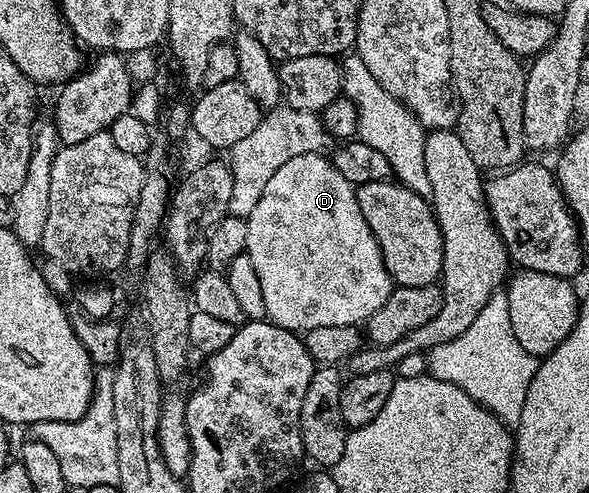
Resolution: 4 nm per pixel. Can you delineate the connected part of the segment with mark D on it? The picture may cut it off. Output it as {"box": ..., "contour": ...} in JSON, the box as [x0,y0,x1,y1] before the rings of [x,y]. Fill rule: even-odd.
{"box":[246,155,394,332],"contour":[[[325,155],[295,156],[282,165],[282,168],[267,181],[261,199],[258,200],[258,204],[255,205],[247,220],[246,253],[250,256],[254,269],[258,272],[258,284],[262,288],[262,300],[264,301],[264,313],[267,321],[274,323],[274,325],[297,332],[335,325],[359,327],[361,324],[367,323],[369,316],[378,312],[378,308],[382,308],[382,304],[386,304],[386,300],[392,294],[394,283],[384,263],[378,240],[374,236],[374,232],[370,232],[370,224],[366,224],[366,216],[362,216],[357,187],[348,182],[346,176],[342,176],[342,172],[338,172],[338,168],[334,168],[334,164]]]}

